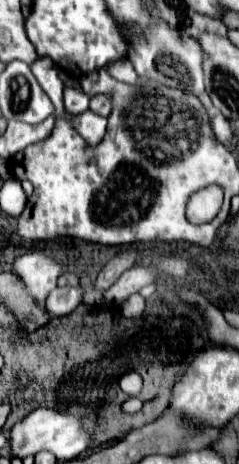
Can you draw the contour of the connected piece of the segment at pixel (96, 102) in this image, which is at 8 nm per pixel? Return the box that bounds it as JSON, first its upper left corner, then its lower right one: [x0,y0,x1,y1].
[90,96,110,116]

